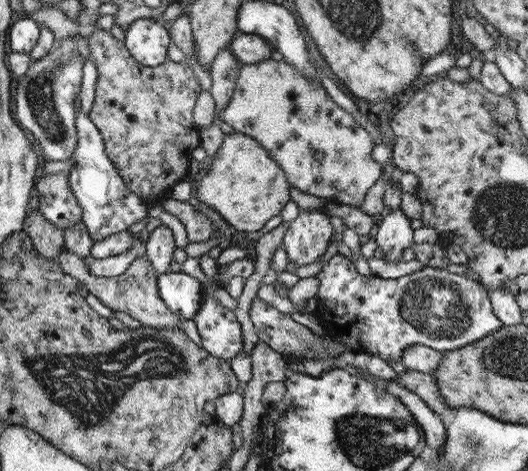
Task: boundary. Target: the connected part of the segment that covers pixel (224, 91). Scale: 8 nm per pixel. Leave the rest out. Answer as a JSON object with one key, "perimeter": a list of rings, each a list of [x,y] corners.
{"perimeter":[[[226,46],[222,48],[210,65],[211,88],[209,89],[212,99],[214,99],[214,114],[212,114],[212,124],[218,124],[218,113],[226,107],[228,99],[232,95],[234,89],[234,81],[237,72],[240,69],[238,59],[234,59],[234,55],[230,53],[230,49]]]}

